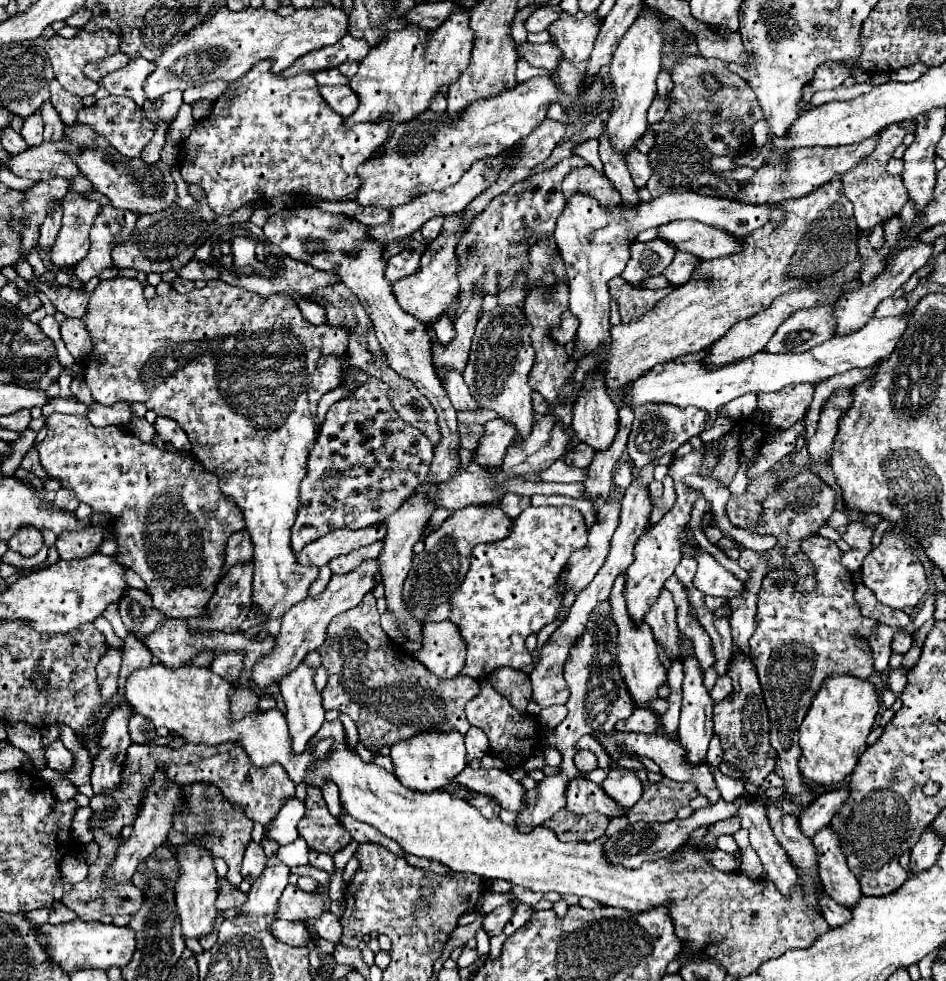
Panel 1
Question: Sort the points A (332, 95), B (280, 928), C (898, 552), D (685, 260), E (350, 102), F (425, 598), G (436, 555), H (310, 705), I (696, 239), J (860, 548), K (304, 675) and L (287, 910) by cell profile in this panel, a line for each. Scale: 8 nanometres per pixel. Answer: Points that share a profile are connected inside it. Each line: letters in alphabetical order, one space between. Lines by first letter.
A E
B
C
D
F G
H K
I
J
L

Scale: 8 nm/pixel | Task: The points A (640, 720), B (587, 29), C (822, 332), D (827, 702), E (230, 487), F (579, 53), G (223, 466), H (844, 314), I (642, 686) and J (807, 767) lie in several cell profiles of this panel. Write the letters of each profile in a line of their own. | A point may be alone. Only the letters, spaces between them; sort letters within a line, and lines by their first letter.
A
B F
C
D J
E G
H
I

